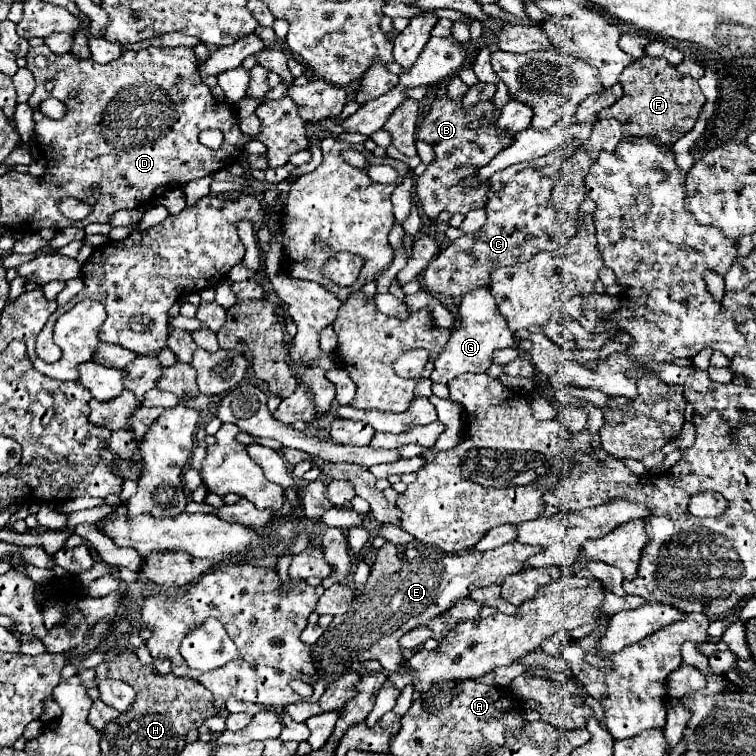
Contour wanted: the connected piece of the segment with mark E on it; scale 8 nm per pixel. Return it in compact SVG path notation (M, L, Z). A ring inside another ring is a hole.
M508 542L488 552L466 550L460 554L446 554L440 548L424 544L384 544L376 552L368 582L362 594L354 598L348 614L334 616L318 642L310 646L316 672L322 680L332 682L340 678L340 674L356 670L358 664L366 660L380 660L384 670L396 672L404 660L402 646L398 644L400 636L414 628L426 626L432 618L440 616L444 610L450 610L472 590L502 584L508 574L520 570L526 558L538 552L540 548L522 546L518 542Z

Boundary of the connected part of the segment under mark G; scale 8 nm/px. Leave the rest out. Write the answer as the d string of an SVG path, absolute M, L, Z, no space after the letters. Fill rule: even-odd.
M476 288L464 294L464 302L460 302L458 312L460 312L460 326L452 330L452 336L444 346L444 352L434 362L434 372L430 376L430 380L434 382L448 384L452 378L464 372L486 372L492 364L494 350L516 346L514 332L508 328L506 318L498 312L498 306L492 298L490 288Z

